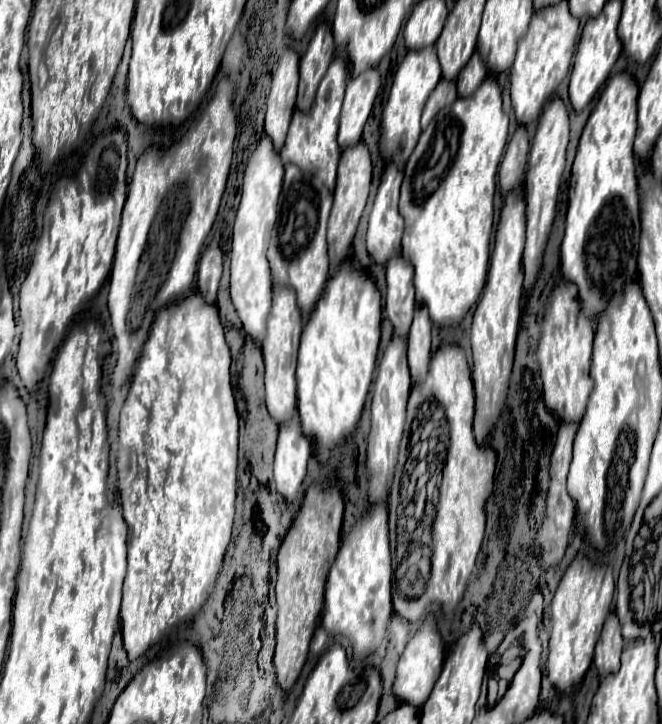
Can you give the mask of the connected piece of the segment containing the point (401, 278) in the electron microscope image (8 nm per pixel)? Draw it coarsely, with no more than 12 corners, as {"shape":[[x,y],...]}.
{"shape":[[402,256],[386,264],[386,316],[408,338],[416,308],[414,270]]}

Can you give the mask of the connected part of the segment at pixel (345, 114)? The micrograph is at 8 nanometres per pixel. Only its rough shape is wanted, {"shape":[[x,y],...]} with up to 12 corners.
{"shape":[[380,74],[348,82],[338,130],[342,150],[362,140]]}

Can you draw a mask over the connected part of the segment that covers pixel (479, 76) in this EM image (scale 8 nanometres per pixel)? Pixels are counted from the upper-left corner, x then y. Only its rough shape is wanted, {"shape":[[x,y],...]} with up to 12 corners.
{"shape":[[474,52],[460,72],[458,96],[466,98],[484,82],[488,70]]}

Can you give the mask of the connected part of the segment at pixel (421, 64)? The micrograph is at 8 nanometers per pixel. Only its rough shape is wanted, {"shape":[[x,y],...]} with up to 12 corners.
{"shape":[[434,48],[408,52],[384,106],[380,154],[404,170],[442,78]]}

